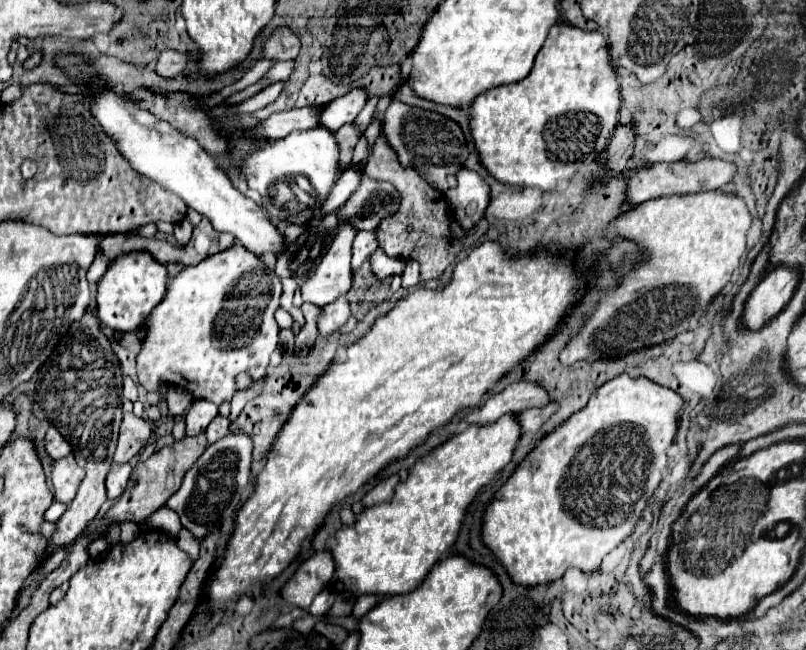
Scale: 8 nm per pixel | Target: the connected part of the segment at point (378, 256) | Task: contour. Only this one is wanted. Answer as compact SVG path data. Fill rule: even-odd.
M378 249L372 259L370 259L370 265L372 265L372 271L378 279L386 279L390 275L400 275L404 271L404 261L402 259L392 259L392 257L386 257L382 253L382 249Z

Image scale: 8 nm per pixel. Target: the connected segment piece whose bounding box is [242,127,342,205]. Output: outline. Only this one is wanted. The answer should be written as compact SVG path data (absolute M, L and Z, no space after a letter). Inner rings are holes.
M316 127L316 129L304 131L304 133L292 133L290 137L272 141L264 149L258 149L252 155L248 155L248 159L242 163L242 173L248 179L248 187L256 189L262 195L264 205L270 203L270 189L278 179L296 177L296 175L308 177L312 187L316 189L316 195L324 201L330 195L332 187L336 185L336 181L342 173L340 145L336 141L334 131L324 129L324 127Z

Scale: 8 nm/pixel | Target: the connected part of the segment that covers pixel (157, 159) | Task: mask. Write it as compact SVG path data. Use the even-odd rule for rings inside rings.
M98 91L92 113L102 123L106 133L116 139L120 153L134 165L138 173L146 175L162 189L178 195L190 209L208 217L216 231L234 235L236 241L256 257L262 257L264 253L280 255L286 251L286 237L276 225L270 223L266 209L244 197L226 177L220 165L198 145L198 141L170 129L170 125L158 121L148 111L136 109L114 91Z

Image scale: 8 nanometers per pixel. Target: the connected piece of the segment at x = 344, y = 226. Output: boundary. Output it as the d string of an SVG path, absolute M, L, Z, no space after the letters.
M340 219L334 231L330 249L322 257L314 275L310 275L300 287L302 299L320 307L332 303L340 295L348 293L352 285L352 241L358 229L350 219Z

